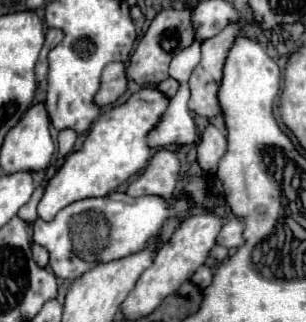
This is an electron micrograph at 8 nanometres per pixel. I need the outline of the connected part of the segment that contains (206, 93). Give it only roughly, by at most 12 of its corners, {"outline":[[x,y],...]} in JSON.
{"outline":[[245,23],[203,41],[189,89],[201,117],[221,115],[217,91]]}

